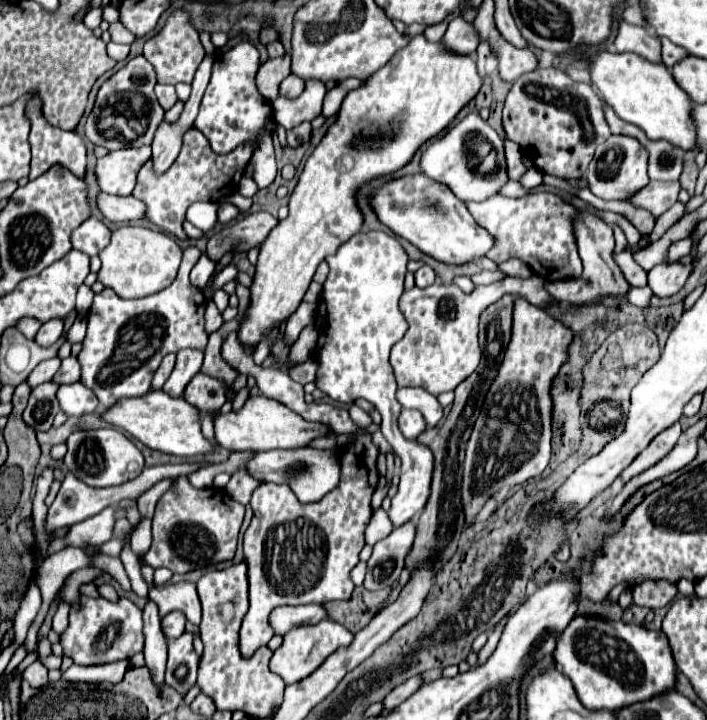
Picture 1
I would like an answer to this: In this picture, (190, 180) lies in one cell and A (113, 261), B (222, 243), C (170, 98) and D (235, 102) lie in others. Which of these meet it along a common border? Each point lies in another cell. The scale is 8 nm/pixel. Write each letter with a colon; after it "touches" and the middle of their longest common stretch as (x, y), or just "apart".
A: touches (164, 231)
B: apart
C: apart
D: touches (230, 151)

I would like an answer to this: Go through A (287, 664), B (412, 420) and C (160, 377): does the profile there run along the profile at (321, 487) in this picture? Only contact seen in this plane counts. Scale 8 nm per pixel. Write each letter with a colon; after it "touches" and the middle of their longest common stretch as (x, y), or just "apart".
A: apart
B: apart
C: apart

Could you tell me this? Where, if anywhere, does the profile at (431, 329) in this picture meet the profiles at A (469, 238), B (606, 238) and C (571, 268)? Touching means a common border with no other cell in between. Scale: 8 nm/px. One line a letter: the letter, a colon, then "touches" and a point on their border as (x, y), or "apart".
A: apart
B: touches (551, 295)
C: touches (539, 276)

